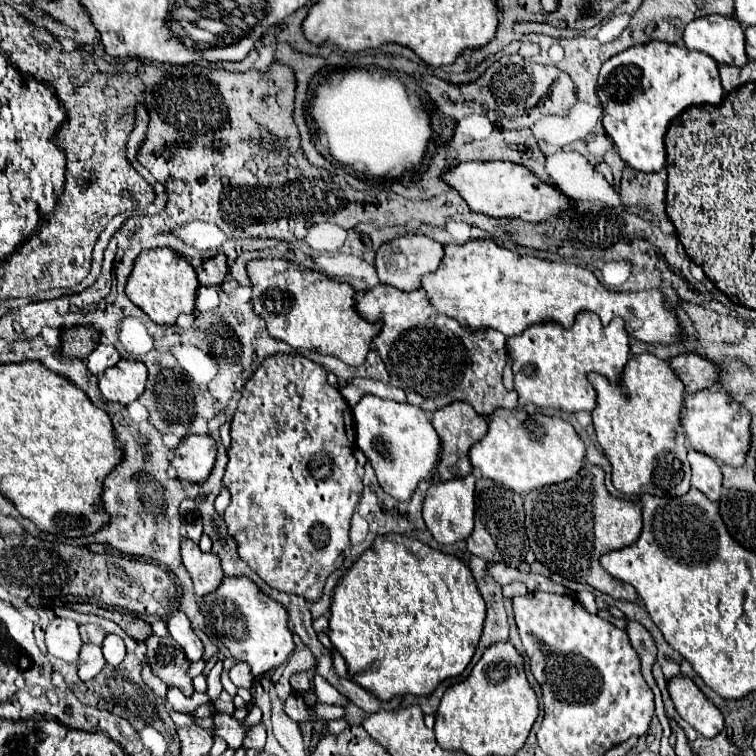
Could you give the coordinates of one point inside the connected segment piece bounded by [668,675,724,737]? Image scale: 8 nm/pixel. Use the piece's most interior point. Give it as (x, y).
(694, 706)

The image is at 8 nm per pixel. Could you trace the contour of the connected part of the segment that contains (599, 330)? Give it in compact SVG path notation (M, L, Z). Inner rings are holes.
M582 313L580 317L576 317L574 327L570 329L560 327L560 323L544 323L544 325L536 323L532 327L526 327L520 335L508 339L506 347L508 347L510 357L514 359L514 365L512 365L514 391L518 393L520 407L526 407L526 405L550 407L550 409L558 409L566 413L592 411L596 407L596 391L588 381L588 373L600 373L608 377L610 383L620 383L624 365L630 359L630 336L625 329L623 319L614 318L608 326L602 327L600 319L592 313Z

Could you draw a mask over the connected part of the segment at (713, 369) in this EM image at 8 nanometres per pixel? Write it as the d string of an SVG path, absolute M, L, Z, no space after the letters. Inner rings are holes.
M682 353L670 359L672 369L684 381L686 393L696 393L700 389L710 389L720 383L720 367L706 357L694 353Z

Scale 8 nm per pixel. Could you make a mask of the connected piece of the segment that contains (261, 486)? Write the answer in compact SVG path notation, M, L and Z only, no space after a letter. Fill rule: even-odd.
M300 353L266 357L242 389L230 425L232 445L224 475L224 483L228 483L232 493L224 519L228 533L238 543L240 557L270 587L300 595L306 601L320 599L328 575L342 565L350 545L350 517L362 491L358 463L352 455L356 445L352 407L326 377L328 371L324 367Z

